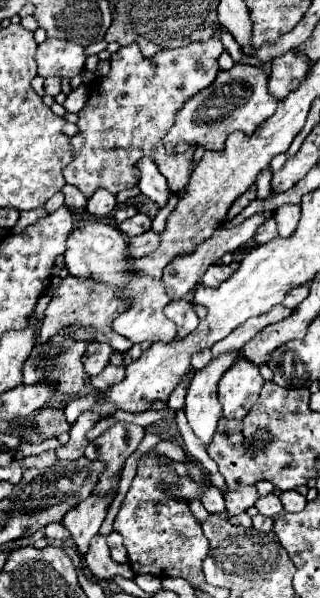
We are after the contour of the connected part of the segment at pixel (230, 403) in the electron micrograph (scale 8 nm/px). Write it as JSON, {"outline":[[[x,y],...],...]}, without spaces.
{"outline":[[[237,360],[219,380],[219,402],[223,406],[223,418],[237,418],[237,420],[243,418],[257,402],[261,386],[263,386],[263,376],[259,374],[259,368],[249,360]]]}

